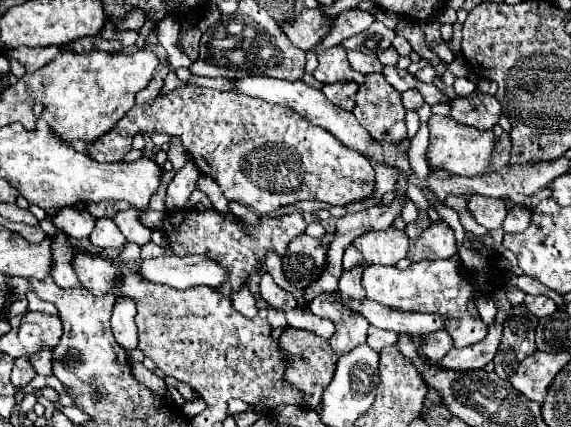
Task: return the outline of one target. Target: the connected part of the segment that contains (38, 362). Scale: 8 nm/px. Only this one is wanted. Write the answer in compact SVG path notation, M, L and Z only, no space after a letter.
M40 349L40 353L30 357L30 361L40 375L52 375L52 349Z

